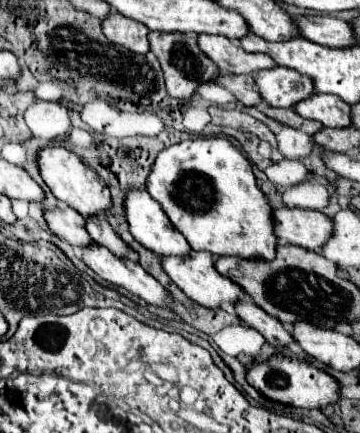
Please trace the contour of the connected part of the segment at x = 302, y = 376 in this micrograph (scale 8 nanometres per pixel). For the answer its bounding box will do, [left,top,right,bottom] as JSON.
[248,355,340,409]

